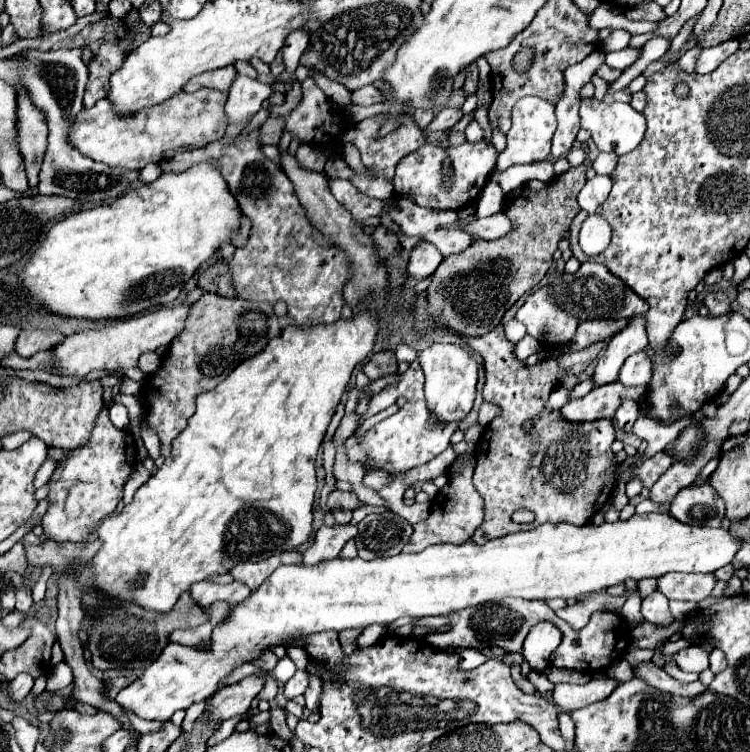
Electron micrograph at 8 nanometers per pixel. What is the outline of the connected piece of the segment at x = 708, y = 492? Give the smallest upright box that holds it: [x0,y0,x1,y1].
[671,487,725,527]

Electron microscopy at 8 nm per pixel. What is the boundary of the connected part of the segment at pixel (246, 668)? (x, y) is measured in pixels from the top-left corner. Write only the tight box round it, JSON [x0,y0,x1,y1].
[221,663,261,687]

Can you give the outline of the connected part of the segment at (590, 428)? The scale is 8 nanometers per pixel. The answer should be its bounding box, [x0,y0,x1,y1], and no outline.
[465,325,617,545]

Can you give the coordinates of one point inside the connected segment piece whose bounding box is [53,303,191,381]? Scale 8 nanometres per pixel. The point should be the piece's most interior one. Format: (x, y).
(118, 346)

